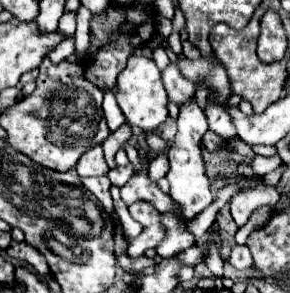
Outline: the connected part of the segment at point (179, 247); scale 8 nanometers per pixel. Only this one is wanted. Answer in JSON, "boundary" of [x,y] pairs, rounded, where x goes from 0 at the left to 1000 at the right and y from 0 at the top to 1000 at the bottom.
{"boundary":[[[559,730],[559,744],[572,744],[572,771],[586,771],[586,799],[572,799],[572,826],[559,826],[538,860],[559,874],[559,881],[586,881],[641,846],[655,846],[669,833],[669,812],[655,799],[641,799],[641,785],[628,785],[628,765],[621,758],[600,758],[600,744],[586,744],[586,730]]]}

